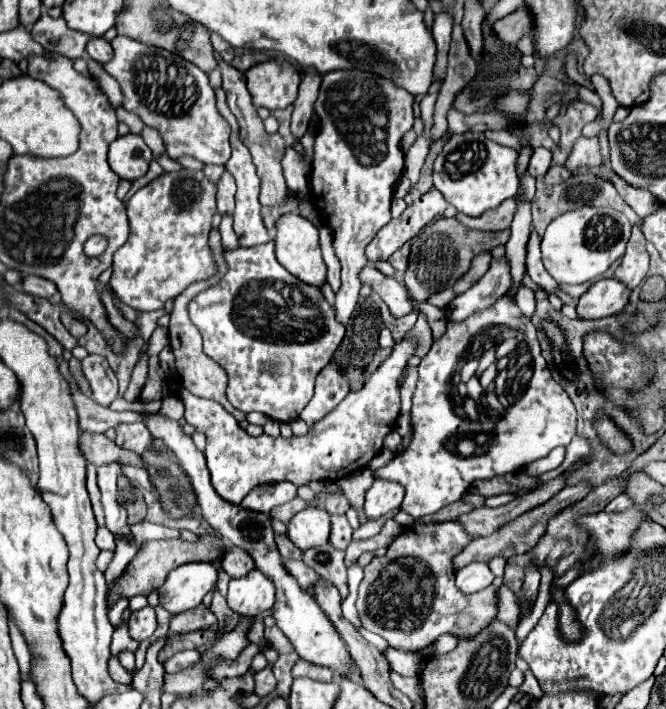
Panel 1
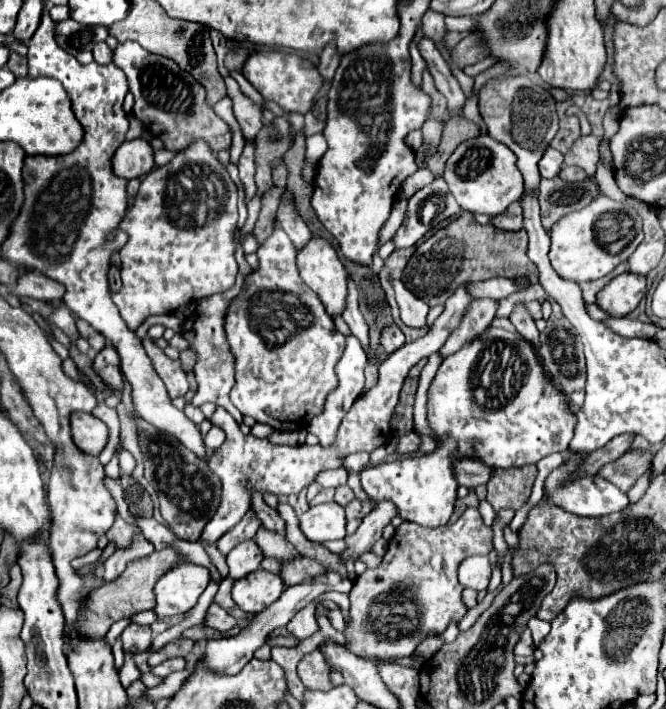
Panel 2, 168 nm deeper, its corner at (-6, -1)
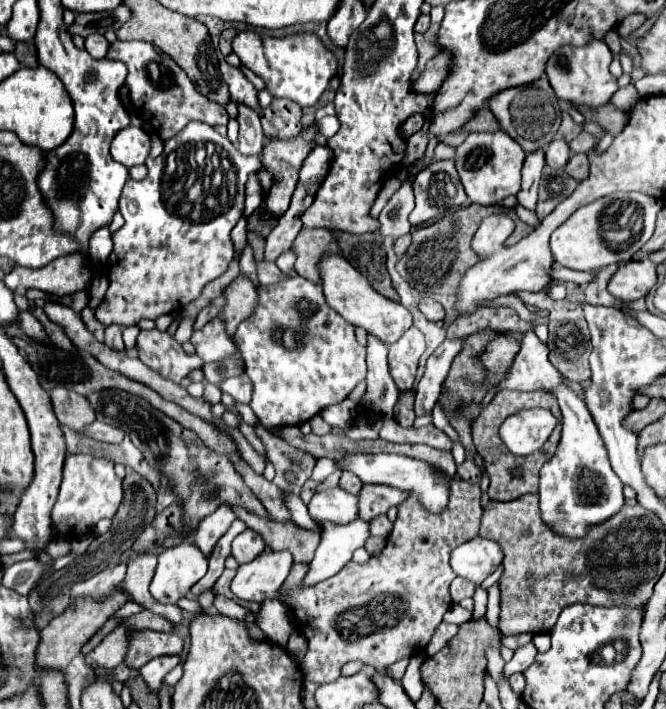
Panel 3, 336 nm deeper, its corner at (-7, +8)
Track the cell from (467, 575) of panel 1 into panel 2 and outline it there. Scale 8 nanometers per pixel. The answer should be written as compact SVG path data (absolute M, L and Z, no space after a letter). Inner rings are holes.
M474 555L462 561L460 569L458 569L458 579L464 587L476 589L476 591L484 591L490 583L490 561L484 555Z

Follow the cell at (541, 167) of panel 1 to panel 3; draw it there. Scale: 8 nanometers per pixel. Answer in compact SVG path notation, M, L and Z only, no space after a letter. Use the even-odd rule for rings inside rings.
M553 140L545 148L545 158L547 158L547 164L551 168L563 168L569 162L569 158L571 158L569 144L565 140Z

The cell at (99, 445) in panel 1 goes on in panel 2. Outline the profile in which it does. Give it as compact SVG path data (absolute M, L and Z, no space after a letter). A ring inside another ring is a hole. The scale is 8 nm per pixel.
M72 413L72 437L80 451L98 457L108 443L108 427L90 413Z

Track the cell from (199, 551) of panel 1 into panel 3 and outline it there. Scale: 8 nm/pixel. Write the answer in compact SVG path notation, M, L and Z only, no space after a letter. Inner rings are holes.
M113 594L111 598L107 598L107 602L93 602L91 598L85 600L77 600L71 602L69 608L53 618L41 632L39 632L39 646L35 652L35 664L37 666L47 666L49 670L65 670L69 666L69 662L81 654L81 646L127 602L127 594Z

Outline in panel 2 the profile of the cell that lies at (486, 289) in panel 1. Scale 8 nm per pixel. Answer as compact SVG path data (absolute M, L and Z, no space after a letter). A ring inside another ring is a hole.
M474 299L470 307L466 309L466 315L462 317L462 323L452 331L444 347L440 349L442 357L458 351L462 345L476 339L496 317L498 301L496 299Z

